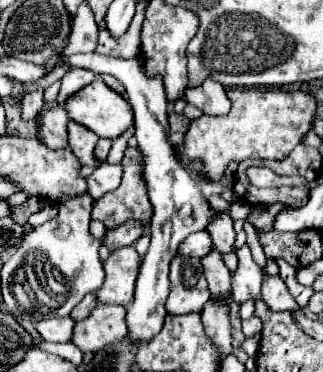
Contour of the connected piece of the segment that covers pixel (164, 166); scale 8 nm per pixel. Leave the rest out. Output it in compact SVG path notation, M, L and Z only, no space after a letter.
M86 53L86 55L72 55L68 63L72 67L84 67L94 73L114 75L126 87L128 99L134 109L136 139L138 139L138 149L144 159L144 179L148 185L150 203L154 207L154 215L150 219L152 243L150 243L148 253L142 259L144 269L140 265L134 299L126 311L128 339L134 347L140 347L140 345L150 343L150 339L158 335L162 329L162 323L166 317L164 301L168 297L168 265L176 255L176 245L180 245L180 241L184 241L190 233L202 231L208 225L208 221L212 221L216 211L208 205L194 177L180 163L180 159L174 153L174 147L168 141L168 103L166 103L166 93L164 93L164 85L160 77L148 79L144 73L144 61L140 61L140 57L116 59L116 57L106 57L98 53Z

